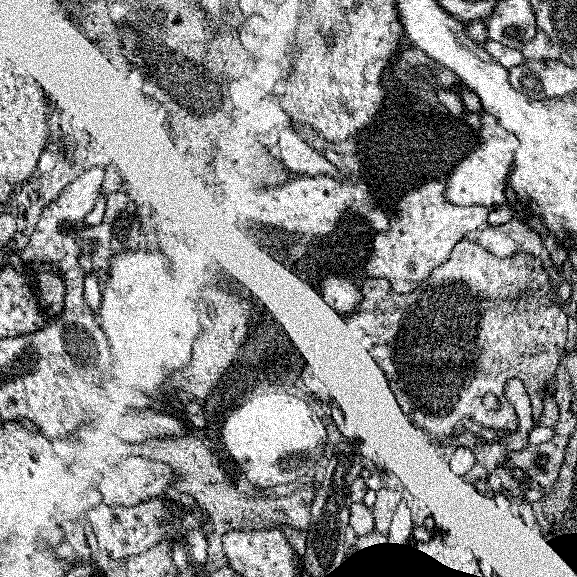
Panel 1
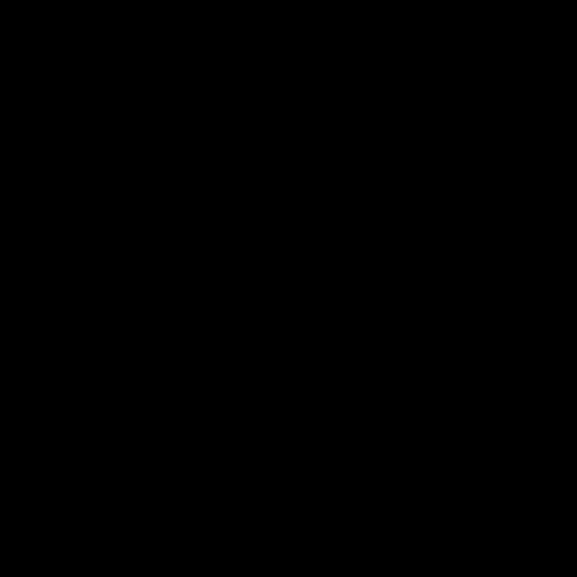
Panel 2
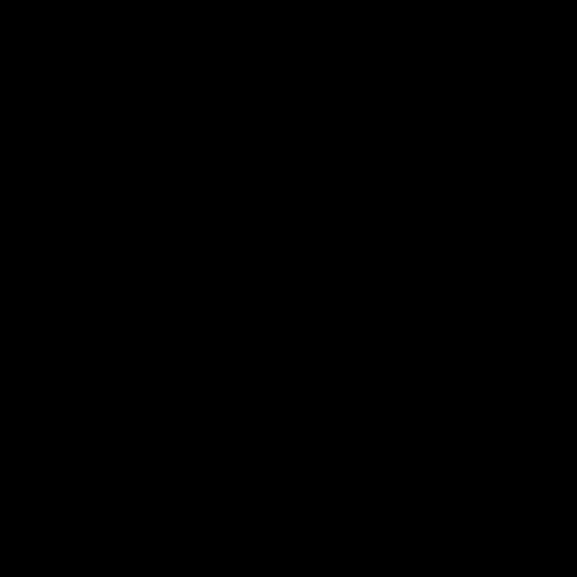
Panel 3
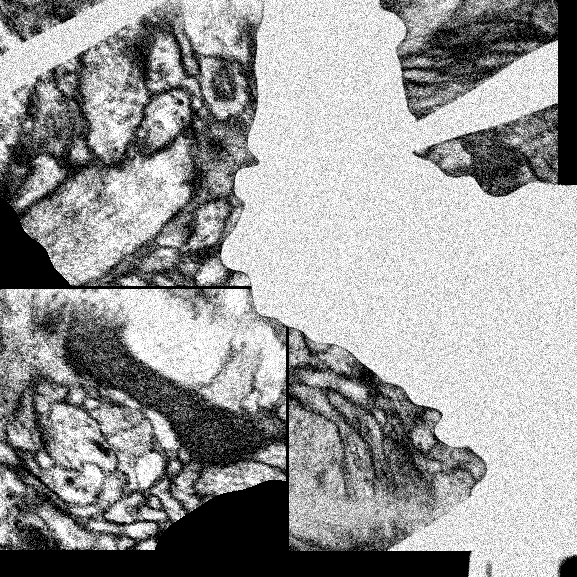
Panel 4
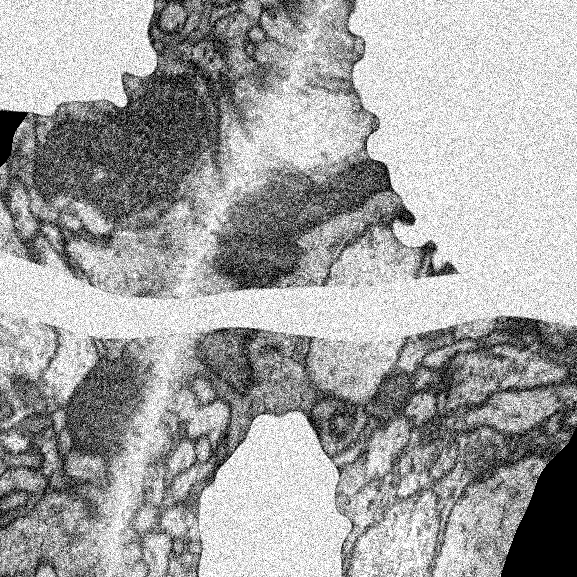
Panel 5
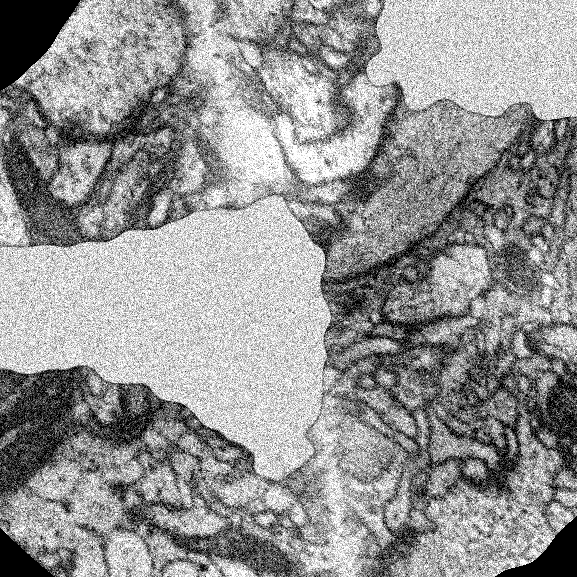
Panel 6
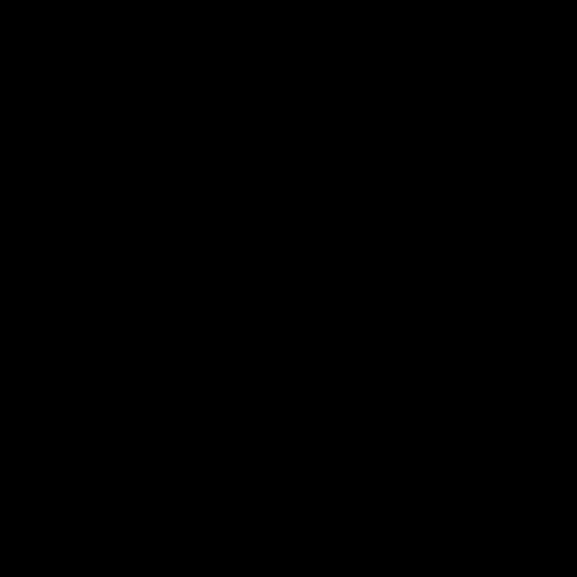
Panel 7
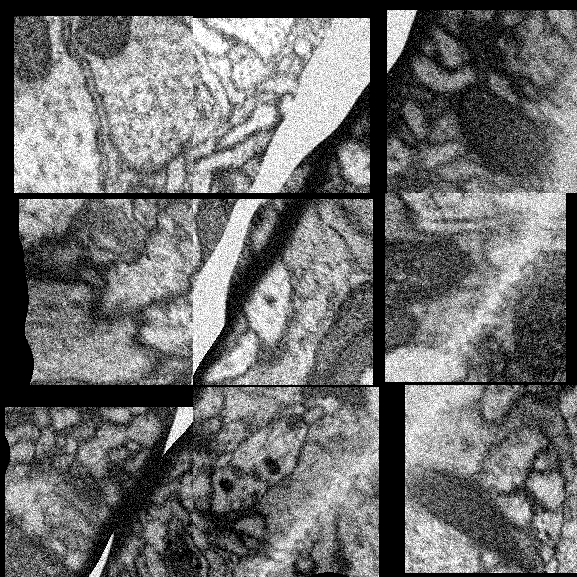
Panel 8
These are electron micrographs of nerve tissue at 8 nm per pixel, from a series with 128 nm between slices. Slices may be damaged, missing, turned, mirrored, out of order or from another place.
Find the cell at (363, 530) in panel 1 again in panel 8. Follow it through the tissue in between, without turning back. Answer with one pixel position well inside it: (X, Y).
(518, 509)

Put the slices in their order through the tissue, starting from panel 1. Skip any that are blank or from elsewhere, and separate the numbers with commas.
1, 5, 8, 4, 6

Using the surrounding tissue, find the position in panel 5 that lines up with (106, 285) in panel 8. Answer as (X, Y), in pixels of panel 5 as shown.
(519, 427)

